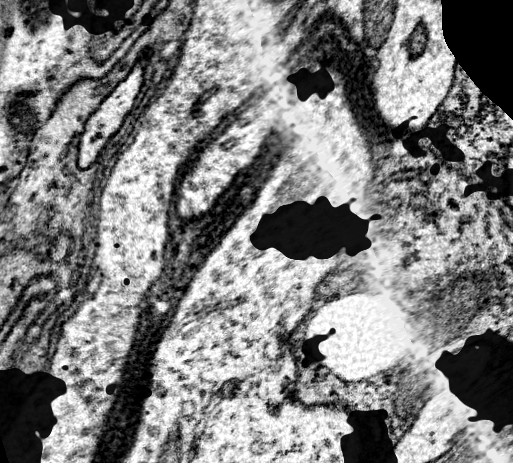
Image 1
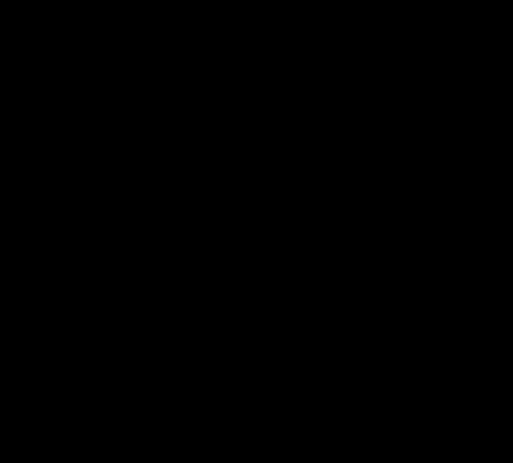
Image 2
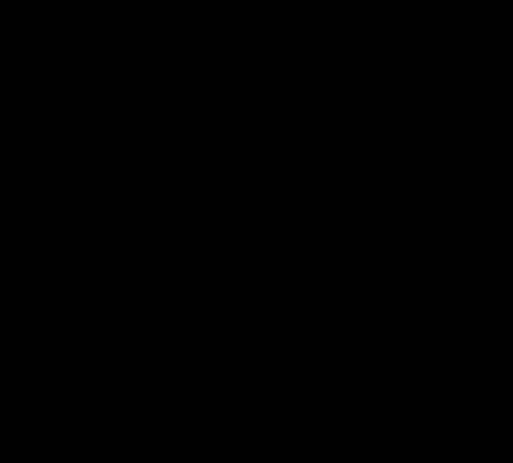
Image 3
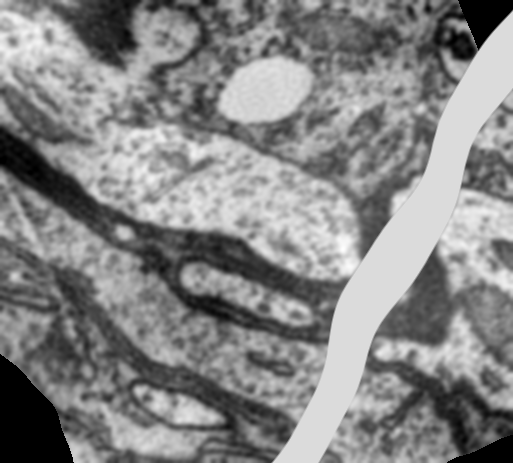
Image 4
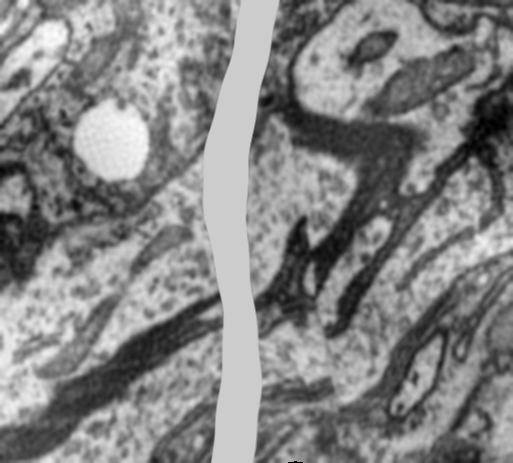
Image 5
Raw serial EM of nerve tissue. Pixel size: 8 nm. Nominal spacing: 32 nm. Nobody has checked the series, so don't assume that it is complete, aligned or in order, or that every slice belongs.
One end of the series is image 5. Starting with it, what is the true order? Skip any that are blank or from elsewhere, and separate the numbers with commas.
5, 4, 1

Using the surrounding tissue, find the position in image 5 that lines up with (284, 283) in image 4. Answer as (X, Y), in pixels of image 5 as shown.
(348, 234)

